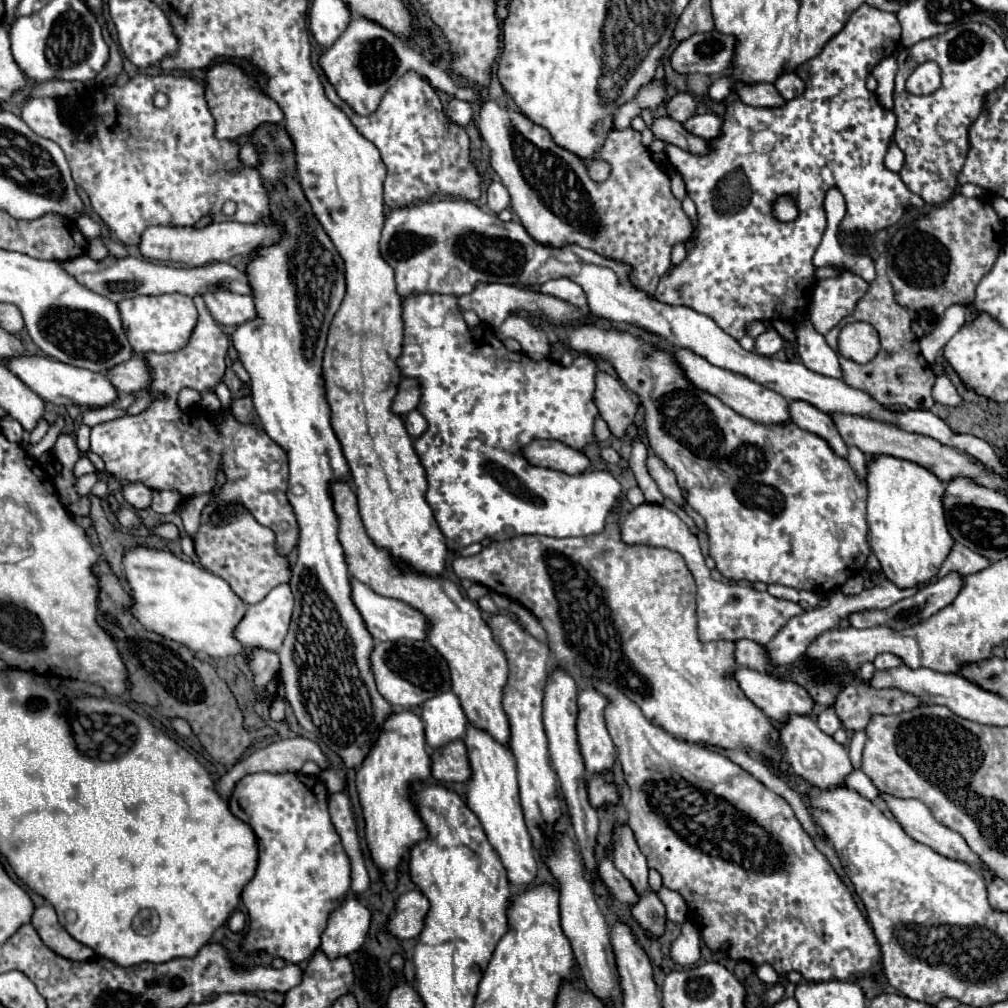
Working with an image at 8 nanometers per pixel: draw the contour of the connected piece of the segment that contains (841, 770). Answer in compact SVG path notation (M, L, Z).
M789 717L783 725L777 727L779 733L779 749L783 749L783 761L791 765L791 771L805 781L817 787L835 787L845 781L845 775L853 771L847 749L837 743L833 737L823 733L811 717Z

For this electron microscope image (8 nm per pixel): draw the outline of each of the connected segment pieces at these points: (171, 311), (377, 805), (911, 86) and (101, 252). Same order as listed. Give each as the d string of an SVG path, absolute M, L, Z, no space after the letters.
M165 293L151 297L133 297L127 301L119 301L119 315L123 321L123 329L135 353L169 353L179 351L187 341L197 323L197 309L193 299L183 293Z
M393 711L383 723L383 729L373 743L371 751L363 759L355 775L355 785L365 817L365 833L375 865L383 871L383 881L389 889L395 887L397 865L401 857L421 839L427 837L427 829L421 823L409 793L411 781L427 781L431 777L429 747L425 743L423 721L413 711Z
M927 61L923 65L919 65L915 69L915 73L911 73L909 81L907 81L907 89L911 93L919 93L919 95L929 95L933 93L941 83L941 71L933 61Z
M101 237L87 239L87 241L89 241L89 249L87 249L87 255L89 255L89 257L93 257L93 259L101 259L101 257L105 257L105 255L109 253Z

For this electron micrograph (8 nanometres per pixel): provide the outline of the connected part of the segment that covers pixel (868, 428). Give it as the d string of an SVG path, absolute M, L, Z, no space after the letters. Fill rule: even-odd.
M831 415L831 417L837 421L837 429L839 429L843 441L847 445L859 447L865 455L889 455L889 457L899 457L899 459L923 465L927 471L935 473L935 477L939 477L941 481L949 481L953 477L965 475L965 477L971 477L973 481L977 481L979 485L991 487L995 491L1003 491L1007 487L1007 481L1003 481L997 475L985 471L979 463L975 463L965 453L959 453L959 451L955 451L947 445L941 445L939 441L935 441L931 437L907 433L907 431L895 427L895 425L873 421L873 419L867 419L867 417L853 417L853 415Z

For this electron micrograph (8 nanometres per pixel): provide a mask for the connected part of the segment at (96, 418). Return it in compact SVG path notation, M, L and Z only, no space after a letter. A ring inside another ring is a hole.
M107 405L103 409L85 409L83 411L83 423L89 427L95 427L99 423L105 423L105 421L111 421L111 419L117 419L123 415L125 415L125 411L117 409L113 405Z

